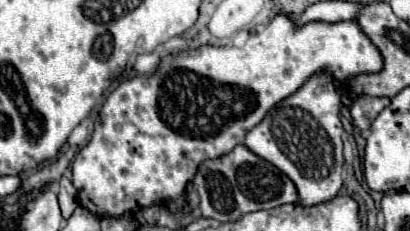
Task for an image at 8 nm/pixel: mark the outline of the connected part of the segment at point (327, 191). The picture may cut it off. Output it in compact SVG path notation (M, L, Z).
M327 73L313 75L297 93L277 103L245 137L245 145L255 155L273 163L295 183L299 191L299 203L307 207L333 199L343 185L343 125L339 119L339 93L343 93L341 85L337 85Z

